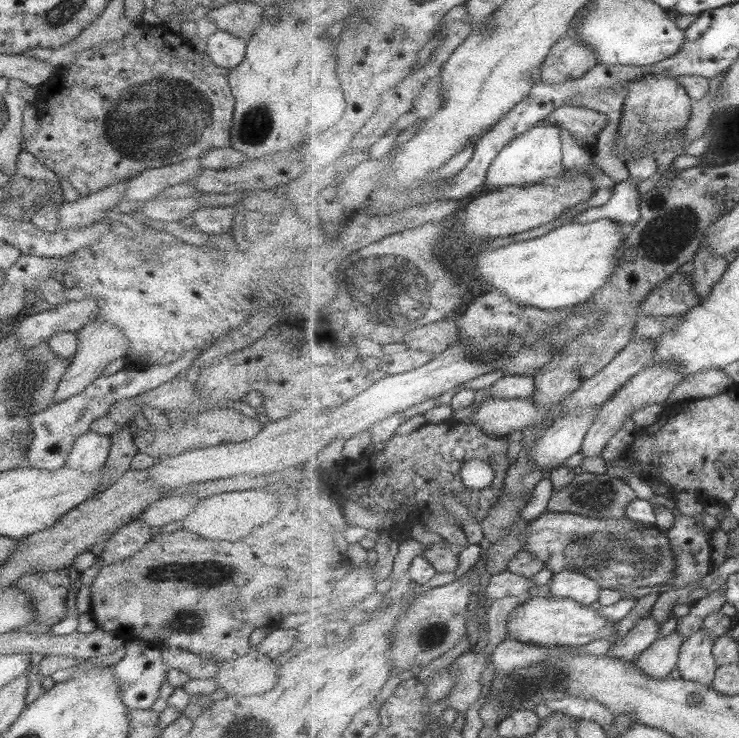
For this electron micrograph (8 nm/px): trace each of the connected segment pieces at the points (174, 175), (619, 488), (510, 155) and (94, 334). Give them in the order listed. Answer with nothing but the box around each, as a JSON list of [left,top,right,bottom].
[[122,158,204,201],[547,472,638,520],[485,120,564,193],[52,321,128,405]]

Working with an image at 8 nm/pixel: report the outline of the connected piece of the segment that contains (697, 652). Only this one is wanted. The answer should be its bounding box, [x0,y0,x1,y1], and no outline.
[679,628,719,684]

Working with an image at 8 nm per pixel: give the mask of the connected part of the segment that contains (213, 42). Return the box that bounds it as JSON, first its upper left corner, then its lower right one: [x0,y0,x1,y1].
[202,29,247,69]

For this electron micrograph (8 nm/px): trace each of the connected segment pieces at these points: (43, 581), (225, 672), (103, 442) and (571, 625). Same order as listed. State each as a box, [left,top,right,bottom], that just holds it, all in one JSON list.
[[15,567,70,624],[214,649,283,697],[66,432,112,472],[508,597,626,647]]

